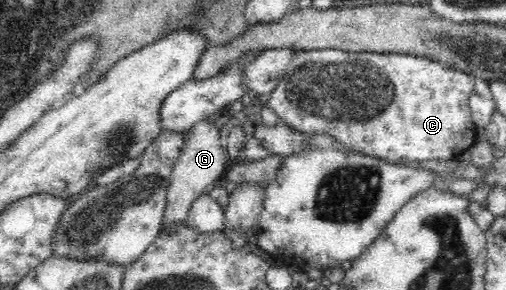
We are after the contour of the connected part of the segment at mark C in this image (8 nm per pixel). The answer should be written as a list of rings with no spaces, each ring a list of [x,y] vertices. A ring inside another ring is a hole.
[[[302,50],[289,60],[268,107],[293,131],[331,134],[341,144],[389,163],[399,158],[452,160],[477,142],[468,104],[477,79],[412,54]]]

